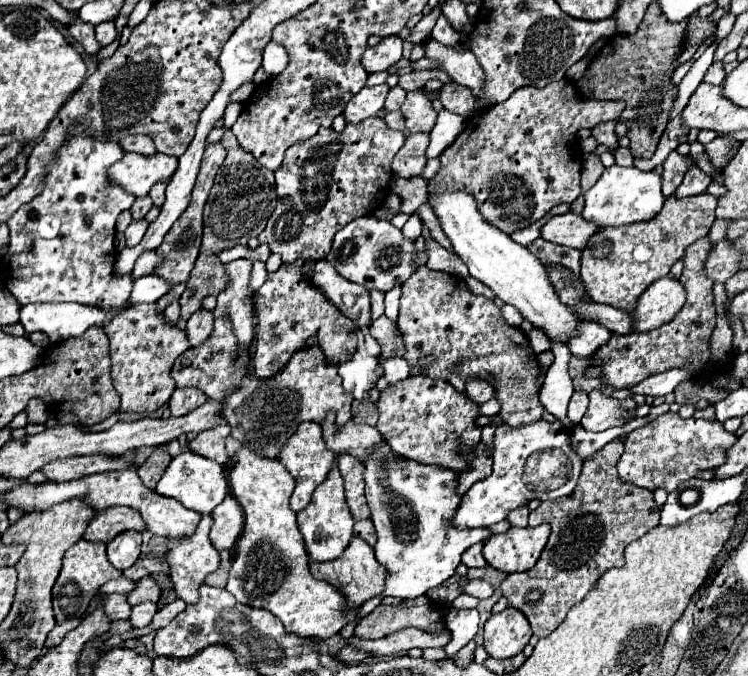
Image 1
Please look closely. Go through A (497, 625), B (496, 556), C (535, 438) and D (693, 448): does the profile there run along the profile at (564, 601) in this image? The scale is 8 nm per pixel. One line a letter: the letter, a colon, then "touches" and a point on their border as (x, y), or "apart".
A: touches (523, 615)
B: touches (541, 550)
C: touches (572, 491)
D: touches (621, 477)

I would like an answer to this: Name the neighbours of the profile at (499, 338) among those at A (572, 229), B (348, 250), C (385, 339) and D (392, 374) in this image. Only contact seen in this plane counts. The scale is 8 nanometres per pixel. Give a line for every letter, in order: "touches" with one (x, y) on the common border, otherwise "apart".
A: apart
B: touches (410, 275)
C: touches (404, 347)
D: touches (407, 362)

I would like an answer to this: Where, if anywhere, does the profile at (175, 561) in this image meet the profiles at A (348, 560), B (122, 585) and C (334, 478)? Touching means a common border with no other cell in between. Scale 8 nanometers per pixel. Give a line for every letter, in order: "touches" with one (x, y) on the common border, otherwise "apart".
A: apart
B: apart
C: apart

